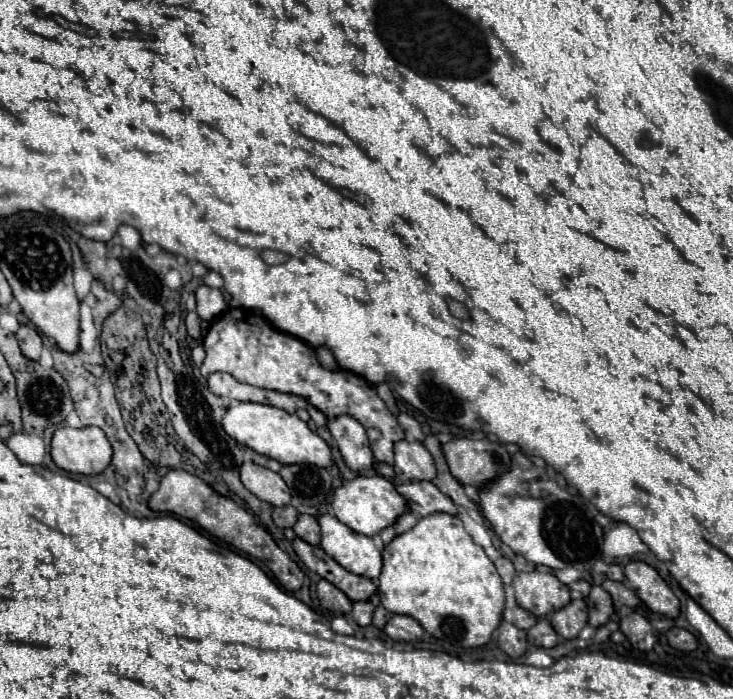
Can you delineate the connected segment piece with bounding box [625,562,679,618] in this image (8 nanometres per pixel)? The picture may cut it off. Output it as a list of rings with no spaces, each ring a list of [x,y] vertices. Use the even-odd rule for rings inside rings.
[[[629,562],[625,566],[625,584],[647,604],[649,610],[659,612],[667,618],[679,616],[679,600],[663,582],[657,570],[645,562]]]

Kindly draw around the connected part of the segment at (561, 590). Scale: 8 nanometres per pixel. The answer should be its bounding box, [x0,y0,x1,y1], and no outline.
[513,572,569,618]

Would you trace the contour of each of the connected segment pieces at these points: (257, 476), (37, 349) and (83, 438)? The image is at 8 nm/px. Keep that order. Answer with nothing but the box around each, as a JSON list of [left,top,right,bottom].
[[241,462,291,506],[15,326,43,362],[51,426,113,476]]

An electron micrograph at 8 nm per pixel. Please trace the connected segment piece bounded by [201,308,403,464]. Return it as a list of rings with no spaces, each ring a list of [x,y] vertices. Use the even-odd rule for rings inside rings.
[[[229,308],[217,320],[211,322],[203,340],[203,348],[207,356],[201,366],[201,374],[205,378],[213,372],[227,372],[235,380],[251,386],[301,396],[311,406],[321,410],[325,418],[349,414],[359,420],[367,430],[375,462],[393,464],[393,444],[403,438],[403,430],[397,418],[385,408],[383,400],[377,396],[375,386],[369,384],[365,378],[345,370],[325,370],[317,362],[315,352],[305,342],[291,334],[275,330],[261,316],[245,314],[239,308]]]

